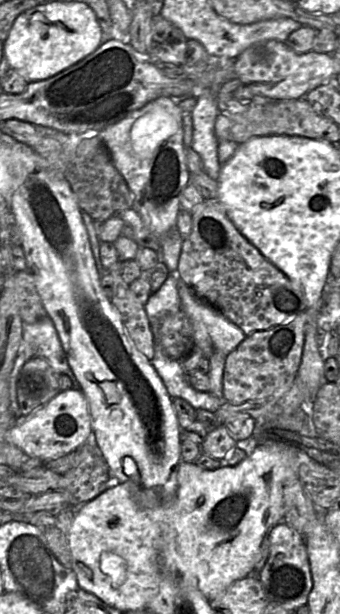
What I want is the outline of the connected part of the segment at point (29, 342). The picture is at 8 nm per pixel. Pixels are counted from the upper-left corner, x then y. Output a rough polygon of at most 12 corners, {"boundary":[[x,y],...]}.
{"boundary":[[48,317],[23,323],[21,352],[26,360],[45,359],[72,388],[71,370]]}

